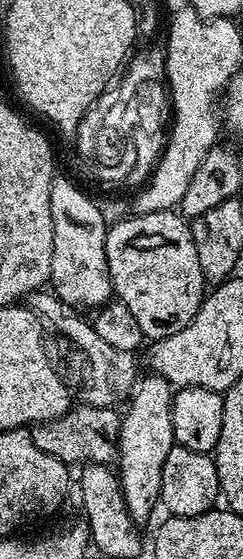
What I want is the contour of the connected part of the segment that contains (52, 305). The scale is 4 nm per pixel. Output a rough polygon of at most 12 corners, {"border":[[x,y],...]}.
{"border":[[53,291],[31,292],[30,311],[82,351],[90,373],[81,399],[97,408],[129,401],[140,360],[100,338]]}

